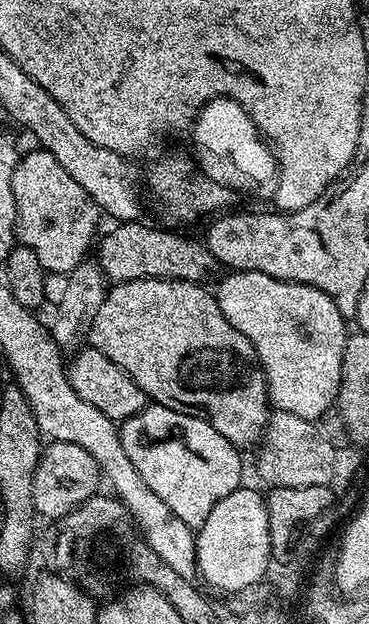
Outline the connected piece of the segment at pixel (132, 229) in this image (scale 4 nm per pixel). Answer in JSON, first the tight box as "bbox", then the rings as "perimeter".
{"bbox":[98,221,218,284],"perimeter":[[[120,221],[115,226],[113,231],[105,235],[103,232],[98,239],[98,264],[108,281],[129,283],[135,279],[185,279],[188,283],[203,284],[208,281],[204,279],[218,270],[218,262],[199,238],[187,239],[176,229],[147,227],[144,221]]]}

